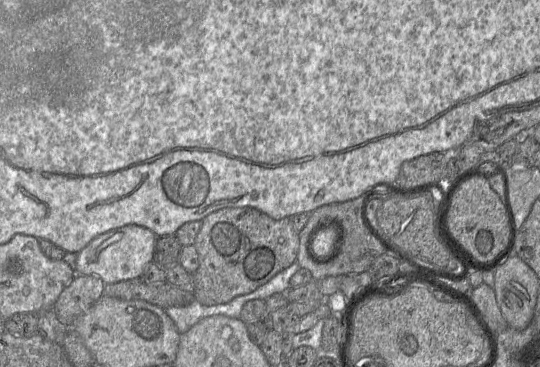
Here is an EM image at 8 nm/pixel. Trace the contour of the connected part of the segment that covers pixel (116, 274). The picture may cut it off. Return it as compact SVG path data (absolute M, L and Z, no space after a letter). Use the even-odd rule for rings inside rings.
M127 225L105 232L91 240L80 252L75 262L79 275L96 275L105 284L113 284L133 278L140 278L153 261L157 236L148 228Z

